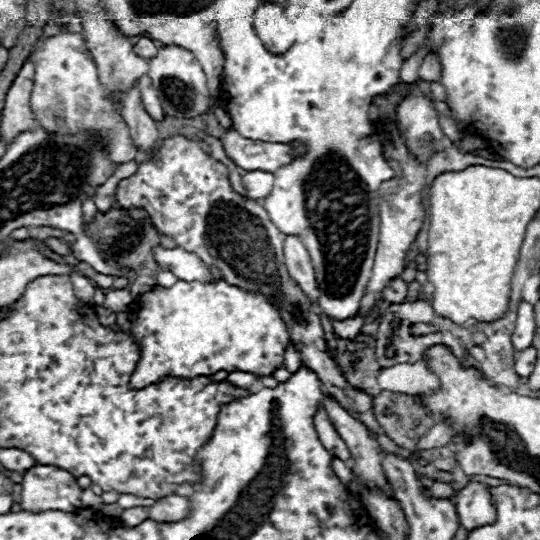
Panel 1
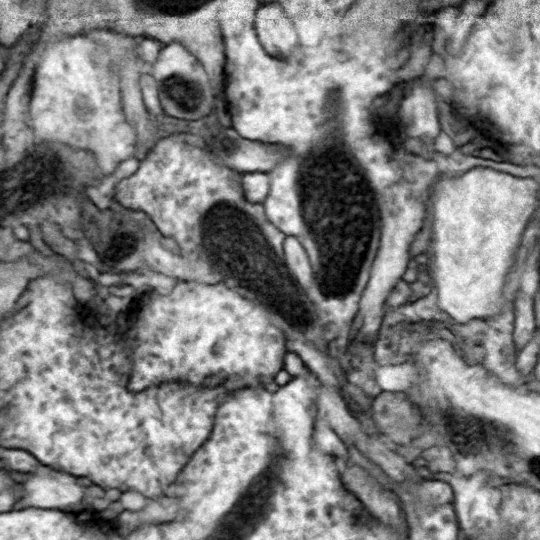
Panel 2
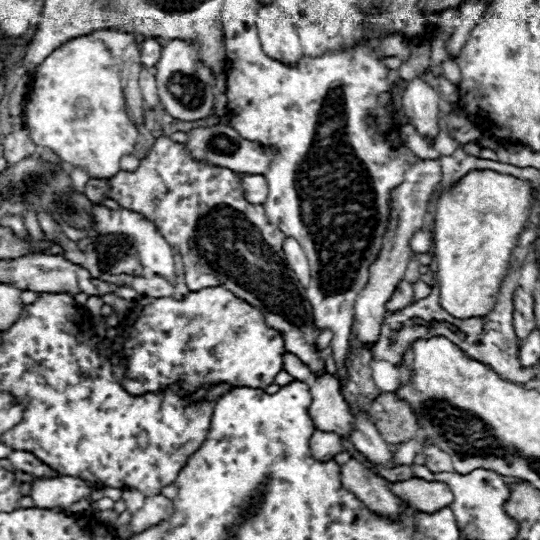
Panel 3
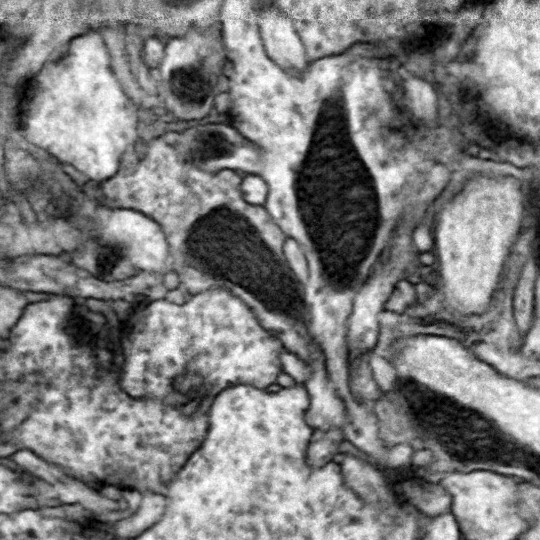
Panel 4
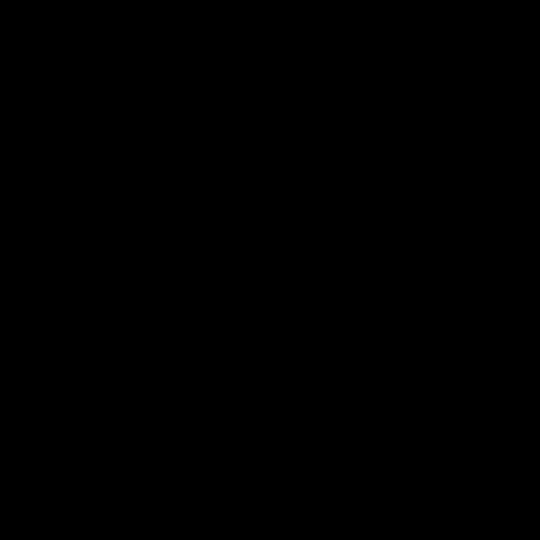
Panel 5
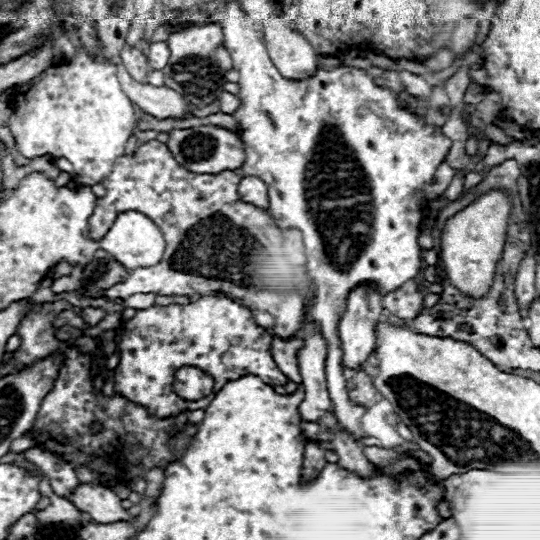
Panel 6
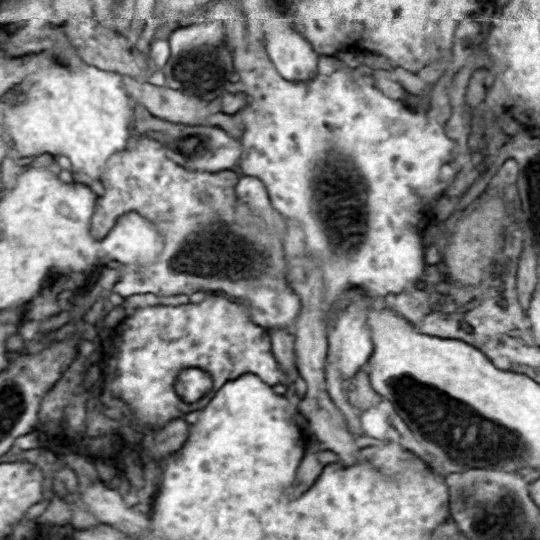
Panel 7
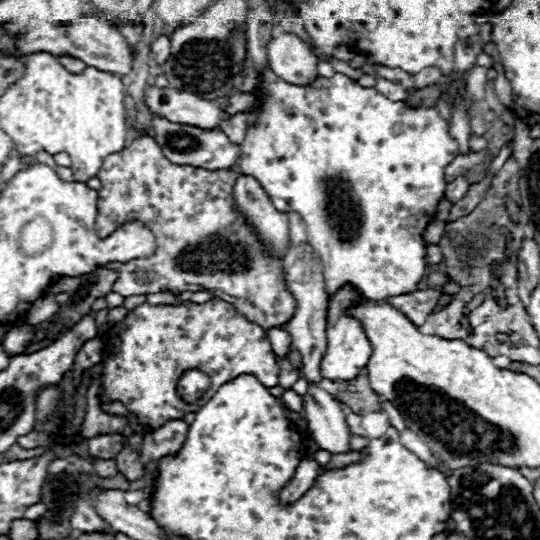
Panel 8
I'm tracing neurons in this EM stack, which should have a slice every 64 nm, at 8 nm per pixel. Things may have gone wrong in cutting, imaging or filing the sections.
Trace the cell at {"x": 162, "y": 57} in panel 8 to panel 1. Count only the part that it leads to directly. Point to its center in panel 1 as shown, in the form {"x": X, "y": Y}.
{"x": 146, "y": 49}

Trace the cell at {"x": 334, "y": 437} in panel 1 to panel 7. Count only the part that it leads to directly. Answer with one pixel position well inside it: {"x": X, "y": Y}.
{"x": 310, "y": 470}

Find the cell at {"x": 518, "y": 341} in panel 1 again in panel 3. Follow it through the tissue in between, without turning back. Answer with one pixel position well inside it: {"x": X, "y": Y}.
{"x": 524, "y": 301}

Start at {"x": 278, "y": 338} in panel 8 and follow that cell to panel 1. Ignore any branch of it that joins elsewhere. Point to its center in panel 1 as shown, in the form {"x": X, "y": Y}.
{"x": 293, "y": 361}

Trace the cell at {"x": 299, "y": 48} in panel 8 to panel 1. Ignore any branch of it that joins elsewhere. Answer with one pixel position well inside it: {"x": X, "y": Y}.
{"x": 276, "y": 33}

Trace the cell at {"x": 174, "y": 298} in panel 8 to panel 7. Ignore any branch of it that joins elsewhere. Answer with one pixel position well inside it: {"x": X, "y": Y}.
{"x": 146, "y": 300}

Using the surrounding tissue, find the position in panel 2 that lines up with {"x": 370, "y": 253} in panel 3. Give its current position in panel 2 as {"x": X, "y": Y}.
{"x": 370, "y": 253}

